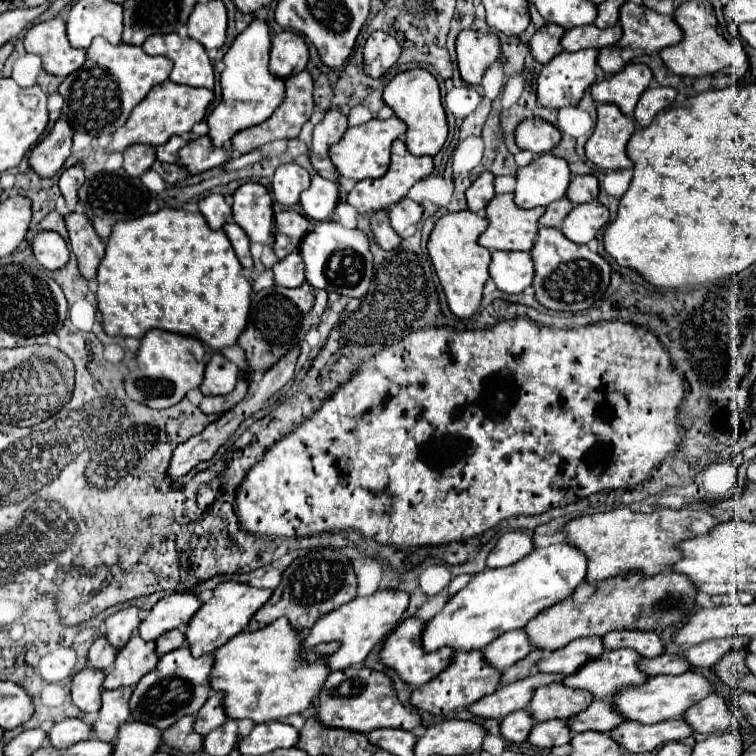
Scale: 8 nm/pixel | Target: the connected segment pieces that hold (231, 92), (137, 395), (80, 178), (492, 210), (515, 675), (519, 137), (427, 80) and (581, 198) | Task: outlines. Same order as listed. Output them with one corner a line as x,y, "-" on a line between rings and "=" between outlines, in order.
255,18
245,32
241,32
227,54
223,56
223,72
221,72
221,102
213,108
213,112
207,116
209,124
209,138
215,148
221,148
225,142
233,138
239,130
257,126
271,118
271,114
279,108
279,104
285,98
285,84
281,78
275,78
269,72
269,46
271,36
269,28
263,20
=
149,330
143,336
141,348
135,356
137,368
131,370
125,380
125,392
135,402
141,402
153,410
175,406
185,398
189,390
199,388
199,384
203,382
205,358
205,348
197,338
169,334
165,330
=
77,164
77,166
71,166
69,170
65,170
61,174
61,180
59,180
59,188
61,188
61,194
67,202
67,210
69,212
75,212
75,206
77,206
77,190
79,186
85,182
85,176
83,176
83,166
=
499,194
489,202
485,214
489,226
479,236
483,248
529,252
537,236
537,220
545,214
545,208
523,210
515,206
513,194
=
533,650
527,658
523,658
521,662
517,662
515,666
509,666
507,670
503,670
503,678
501,678
501,684
507,684
507,682
513,682
513,680
521,680
525,676
529,676
537,662
543,658
543,652
541,650
=
527,118
515,130
517,146
521,150
529,150
535,154
549,152
559,144
559,140
561,140
561,132
541,118
=
409,70
409,72
401,72
397,74
383,90
383,100
387,106
393,108
395,116
401,118
407,124
407,148
413,156
435,156
445,140
447,140
447,118
445,118
445,110
441,106
441,98
439,98
439,84
437,80
427,72
427,70
=
573,176
567,190
567,198
573,204
583,204
595,200
597,192
599,192
599,184
595,176

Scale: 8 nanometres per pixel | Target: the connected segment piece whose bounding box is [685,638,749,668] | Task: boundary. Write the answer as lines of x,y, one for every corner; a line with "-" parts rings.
723,638
723,640
709,640
697,646
691,646
685,652
685,660
695,666
715,666
727,652
739,650
749,646
749,638

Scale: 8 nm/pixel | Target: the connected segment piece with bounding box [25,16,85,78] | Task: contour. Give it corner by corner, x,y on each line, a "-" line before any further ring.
55,16
35,24
25,34
25,50
43,60
43,68
53,76
69,76
83,66
83,48
73,48
65,34
65,20

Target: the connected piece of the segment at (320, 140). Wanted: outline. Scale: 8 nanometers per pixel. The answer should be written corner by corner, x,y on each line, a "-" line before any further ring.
329,110
325,114
325,118
315,126
313,130
313,152
311,152
311,164
313,168
329,178
329,180
339,180
335,166
329,158
329,146
337,144
339,138
343,138
345,130
349,128
347,124
347,116
341,114
339,110

